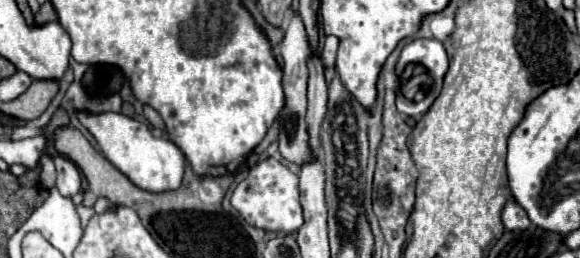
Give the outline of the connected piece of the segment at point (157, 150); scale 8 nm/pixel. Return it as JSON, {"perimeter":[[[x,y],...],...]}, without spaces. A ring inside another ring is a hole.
{"perimeter":[[[76,110],[78,120],[82,126],[88,128],[88,132],[96,138],[100,150],[104,156],[122,172],[126,174],[138,188],[150,190],[150,192],[164,192],[164,190],[174,190],[180,186],[182,176],[184,176],[184,166],[186,158],[180,152],[180,148],[170,142],[156,138],[150,128],[130,116],[118,114],[118,112],[100,112],[92,114],[88,110]]]}

